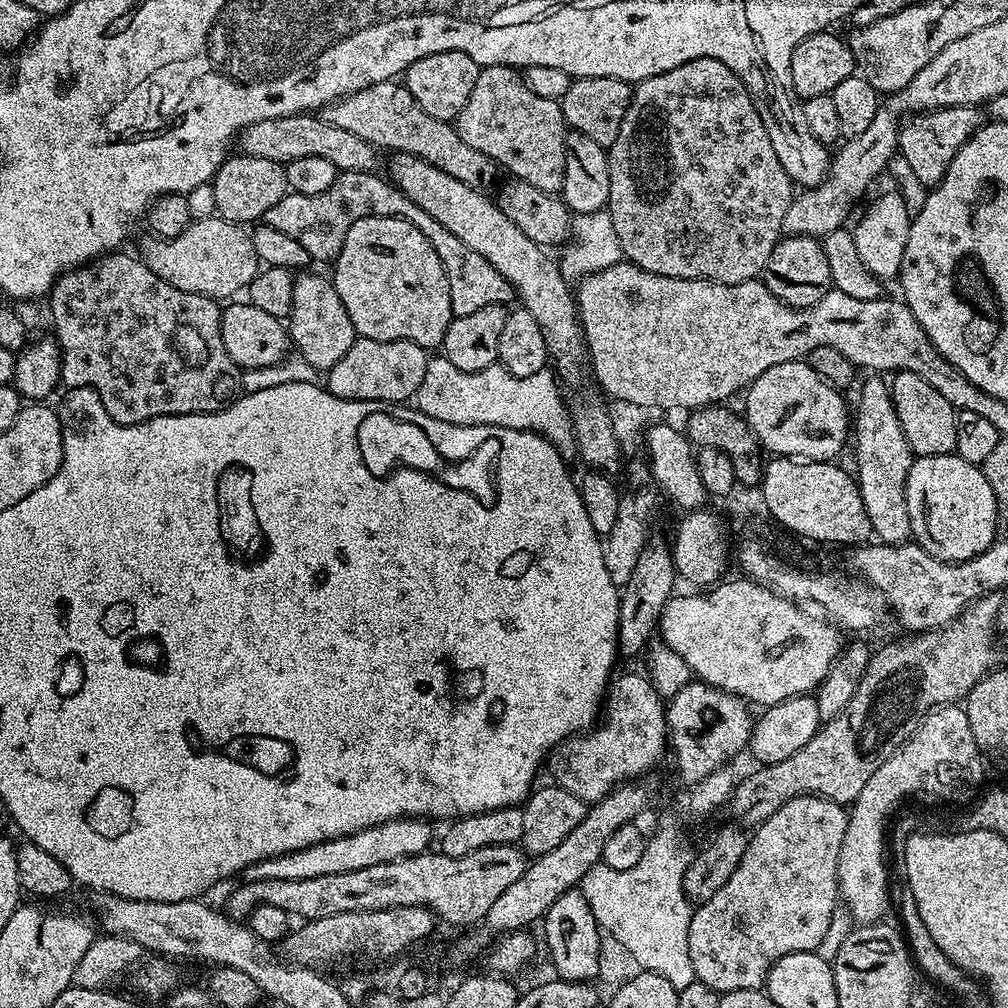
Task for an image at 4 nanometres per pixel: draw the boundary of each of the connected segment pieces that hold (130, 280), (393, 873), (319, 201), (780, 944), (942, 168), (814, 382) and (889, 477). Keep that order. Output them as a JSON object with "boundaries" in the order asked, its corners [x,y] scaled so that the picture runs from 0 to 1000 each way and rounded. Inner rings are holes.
{"boundaries":[[[[112,248],[98,256],[92,257],[77,266],[61,270],[56,281],[52,283],[50,299],[52,298],[52,321],[56,324],[54,336],[60,342],[60,376],[67,385],[91,385],[101,395],[101,403],[105,403],[105,411],[114,421],[143,421],[158,413],[188,413],[201,409],[218,409],[235,396],[239,388],[239,366],[224,351],[224,343],[220,343],[218,334],[219,303],[211,295],[200,292],[188,292],[185,288],[177,288],[177,284],[169,284],[153,268],[146,266],[142,258],[134,253],[126,254],[123,248]]],[[[510,837],[470,843],[470,847],[462,847],[462,851],[446,851],[436,843],[426,843],[343,867],[319,867],[319,871],[299,871],[296,875],[276,871],[248,873],[227,887],[224,905],[230,912],[242,915],[256,897],[263,897],[276,899],[276,903],[285,905],[287,910],[299,909],[297,912],[305,915],[351,903],[419,899],[439,916],[441,913],[444,917],[472,919],[479,914],[486,899],[494,895],[494,890],[518,871],[521,860],[521,846]]],[[[338,170],[331,177],[327,188],[319,188],[319,192],[305,194],[287,189],[273,204],[264,208],[261,221],[272,224],[272,228],[288,236],[293,236],[311,259],[329,260],[339,248],[339,240],[351,220],[364,214],[394,214],[415,224],[415,228],[419,228],[419,232],[427,236],[427,244],[435,248],[435,256],[438,256],[442,276],[446,279],[446,304],[449,313],[470,312],[482,304],[504,304],[512,298],[508,281],[498,276],[498,272],[494,272],[494,268],[490,268],[490,264],[482,260],[478,252],[470,252],[470,248],[454,240],[454,236],[450,236],[450,232],[446,232],[446,228],[438,224],[438,220],[431,220],[431,216],[427,216],[427,212],[423,212],[419,204],[411,204],[411,200],[407,200],[407,196],[403,196],[403,192],[399,192],[388,179],[380,174],[373,174],[372,170]]],[[[790,790],[745,826],[740,847],[732,855],[732,863],[724,867],[724,875],[688,904],[683,938],[693,975],[704,978],[712,986],[745,980],[754,982],[761,977],[764,962],[774,950],[811,943],[824,912],[831,906],[831,847],[835,843],[835,831],[839,831],[840,818],[838,799],[828,798],[817,790]]],[[[968,105],[955,107],[931,107],[927,111],[914,111],[900,116],[893,124],[892,154],[897,154],[905,175],[913,183],[928,185],[938,173],[946,153],[970,130],[974,122],[973,108]]],[[[785,357],[776,359],[772,363],[764,363],[740,386],[742,398],[736,404],[737,412],[740,414],[746,429],[755,441],[763,449],[774,454],[797,454],[802,458],[825,458],[830,455],[829,451],[837,444],[837,439],[843,437],[843,405],[837,402],[837,397],[830,386],[819,383],[808,367],[798,357]]],[[[869,371],[862,374],[857,382],[852,382],[853,398],[849,405],[847,401],[849,481],[853,483],[855,502],[859,502],[868,535],[874,540],[900,540],[906,531],[899,502],[899,474],[903,470],[907,450],[899,438],[899,431],[895,431],[882,378]]]]}

